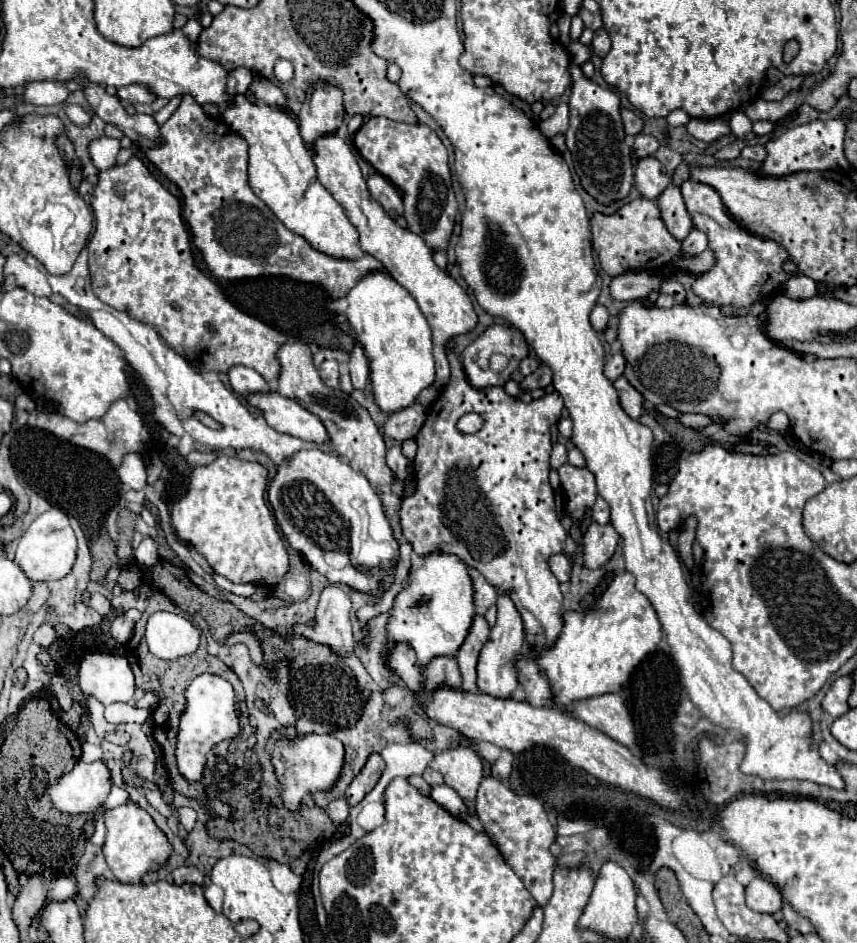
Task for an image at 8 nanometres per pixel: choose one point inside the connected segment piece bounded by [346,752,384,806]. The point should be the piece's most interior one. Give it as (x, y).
(366, 780)

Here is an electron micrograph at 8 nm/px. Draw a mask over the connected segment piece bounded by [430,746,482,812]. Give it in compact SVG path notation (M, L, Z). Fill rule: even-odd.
M454 746L434 754L430 768L444 776L444 782L454 788L474 812L474 796L482 780L482 758L468 746Z

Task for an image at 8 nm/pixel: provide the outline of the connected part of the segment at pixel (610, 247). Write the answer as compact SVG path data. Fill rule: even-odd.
M638 198L638 200L622 206L612 216L594 214L590 224L592 224L592 248L594 248L596 256L600 250L600 268L610 276L620 276L628 270L654 272L654 270L664 268L668 264L674 264L674 266L682 268L684 272L704 274L716 264L716 256L712 250L704 250L702 254L696 254L696 256L682 254L682 258L678 258L680 250L682 250L682 242L676 240L668 232L668 228L662 222L658 204L654 200ZM674 258L678 258L678 260L674 260Z

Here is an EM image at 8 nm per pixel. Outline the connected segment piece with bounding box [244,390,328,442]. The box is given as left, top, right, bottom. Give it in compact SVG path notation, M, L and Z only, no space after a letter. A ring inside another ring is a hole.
M252 392L246 394L244 400L260 410L260 414L266 418L266 422L284 434L310 440L310 442L324 442L328 440L328 434L317 416L312 416L306 408L298 406L296 400L284 398L278 392Z

